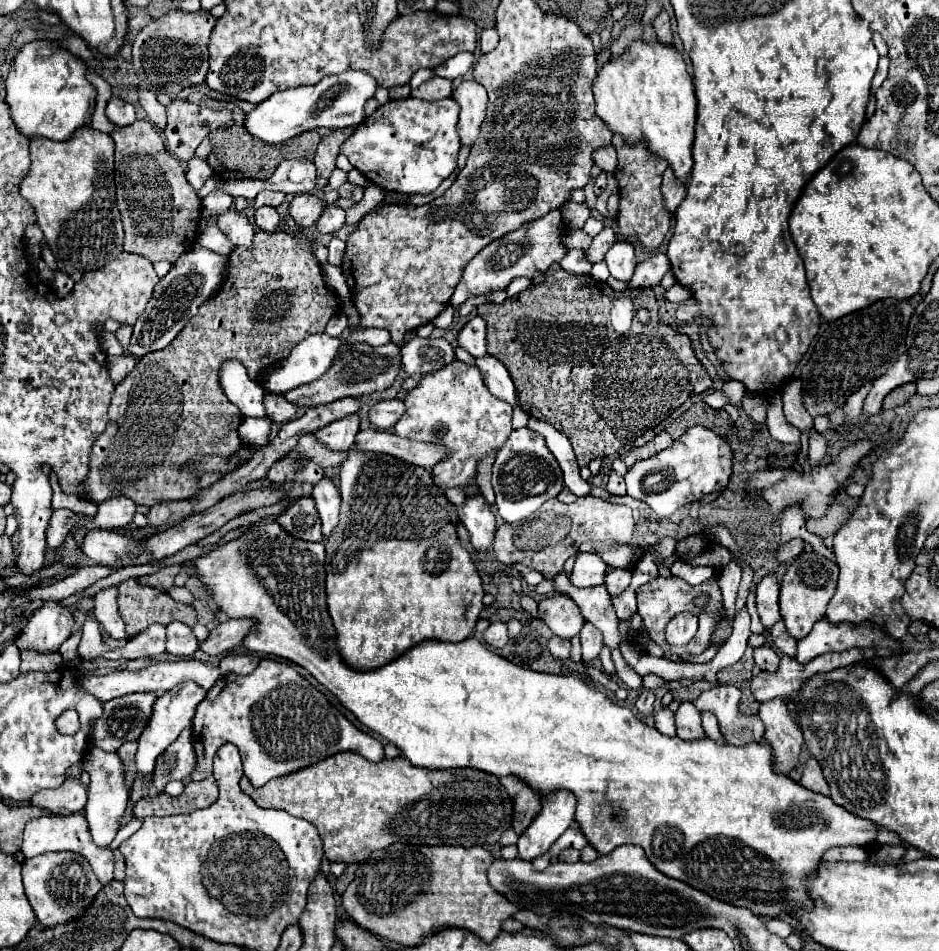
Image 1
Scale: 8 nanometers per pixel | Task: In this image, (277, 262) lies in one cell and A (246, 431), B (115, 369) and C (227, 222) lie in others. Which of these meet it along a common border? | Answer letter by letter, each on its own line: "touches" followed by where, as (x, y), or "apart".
A: touches (238, 433)
B: touches (128, 373)
C: touches (250, 243)

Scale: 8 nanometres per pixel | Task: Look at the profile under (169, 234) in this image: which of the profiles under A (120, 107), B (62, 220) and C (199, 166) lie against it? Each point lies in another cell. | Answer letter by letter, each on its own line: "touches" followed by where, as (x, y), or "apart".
A: touches (128, 125)
B: touches (115, 191)
C: touches (188, 180)

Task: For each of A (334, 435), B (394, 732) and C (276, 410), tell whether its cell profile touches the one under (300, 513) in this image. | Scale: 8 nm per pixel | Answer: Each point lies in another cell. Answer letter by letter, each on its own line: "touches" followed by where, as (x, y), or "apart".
A: apart
B: touches (295, 536)
C: apart

